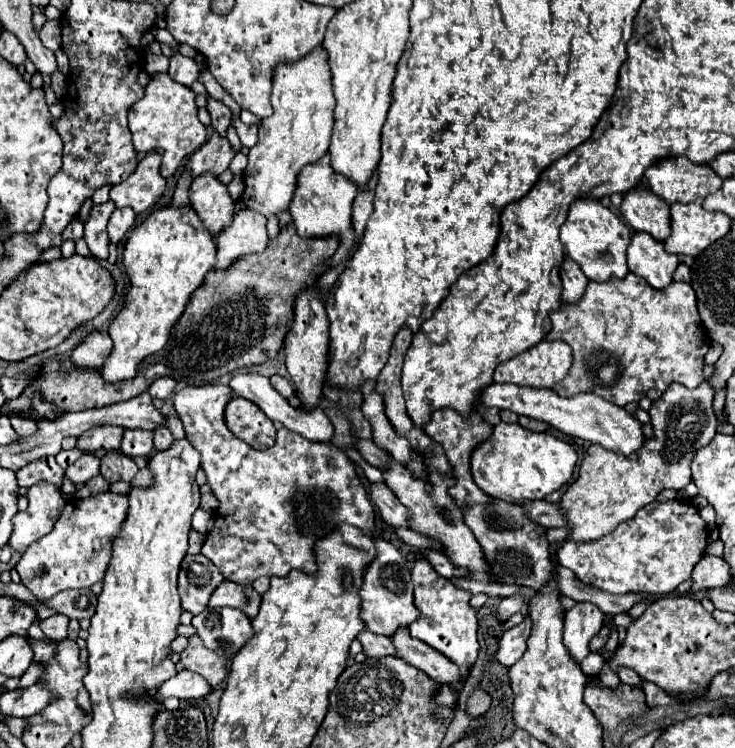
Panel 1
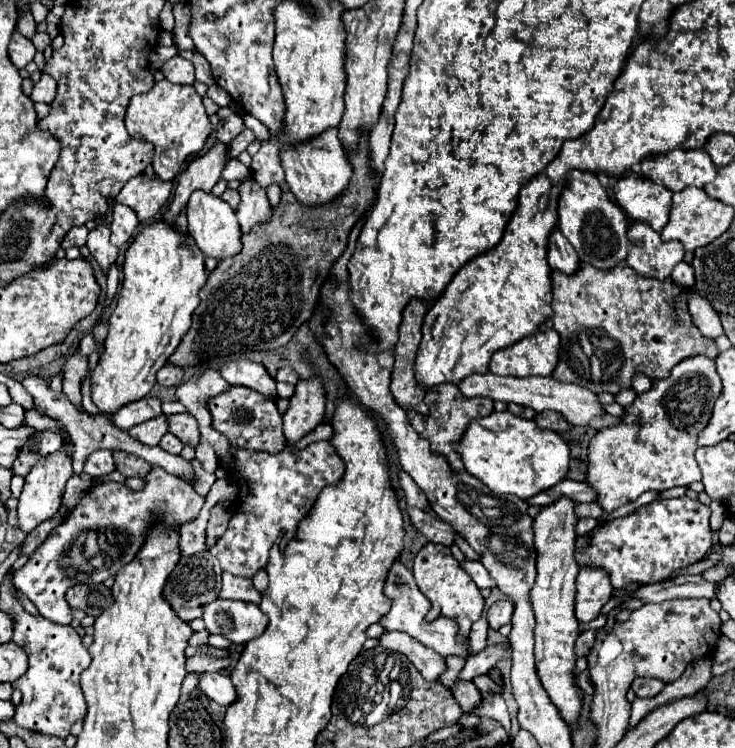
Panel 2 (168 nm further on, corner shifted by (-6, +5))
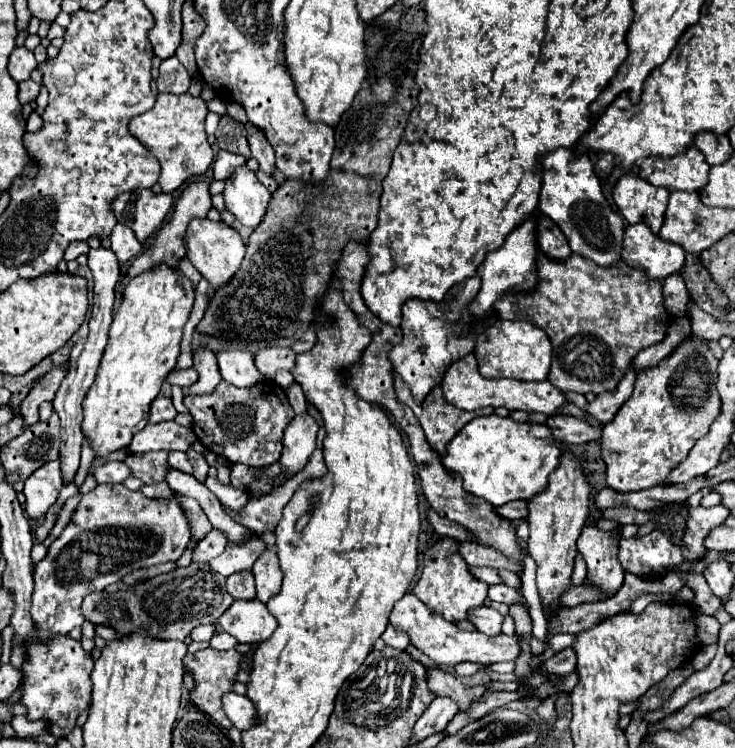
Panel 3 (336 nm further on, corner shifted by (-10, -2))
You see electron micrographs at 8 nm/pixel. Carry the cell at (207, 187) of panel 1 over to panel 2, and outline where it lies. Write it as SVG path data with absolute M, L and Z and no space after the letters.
M205 192L191 194L187 202L187 230L189 230L189 236L195 240L197 248L205 256L223 260L223 258L235 256L235 252L241 250L241 230L239 230L235 212L227 202L223 202L213 194L205 194Z

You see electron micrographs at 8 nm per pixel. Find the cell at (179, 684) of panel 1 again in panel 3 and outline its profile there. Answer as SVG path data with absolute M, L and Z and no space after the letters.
M229 691L223 695L223 711L237 729L249 729L255 723L255 705L245 697Z

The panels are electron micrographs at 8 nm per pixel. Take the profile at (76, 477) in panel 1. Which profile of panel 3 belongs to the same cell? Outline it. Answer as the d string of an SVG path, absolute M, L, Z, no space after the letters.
M109 461L103 467L99 467L93 475L97 483L123 483L125 477L129 477L129 467L123 461Z

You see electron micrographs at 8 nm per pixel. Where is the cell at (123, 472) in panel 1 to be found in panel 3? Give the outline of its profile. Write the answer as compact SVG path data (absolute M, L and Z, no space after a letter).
M145 453L145 455L127 455L125 457L127 467L131 469L131 477L143 481L143 483L159 483L165 479L165 473L169 469L167 453Z

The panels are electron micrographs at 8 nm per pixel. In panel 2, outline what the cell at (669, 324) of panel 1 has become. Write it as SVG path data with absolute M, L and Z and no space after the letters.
M625 262L611 268L611 272L599 272L599 268L591 268L591 264L579 264L579 272L573 274L553 270L551 286L553 316L547 318L545 324L549 324L561 336L559 364L551 374L555 380L579 384L595 394L617 394L623 388L631 388L631 378L637 372L649 378L663 378L675 364L679 364L679 360L687 356L703 354L715 360L719 354L715 340L705 338L691 322L691 314L687 310L687 290L673 284L671 278L655 280L639 276Z

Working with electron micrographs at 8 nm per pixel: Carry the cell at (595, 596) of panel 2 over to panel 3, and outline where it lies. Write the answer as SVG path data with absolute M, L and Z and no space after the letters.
M587 521L587 525L581 531L577 549L587 561L587 577L583 585L597 589L605 597L611 597L619 591L623 585L623 567L617 561L617 549L619 549L619 537L599 531L593 527L593 523Z

